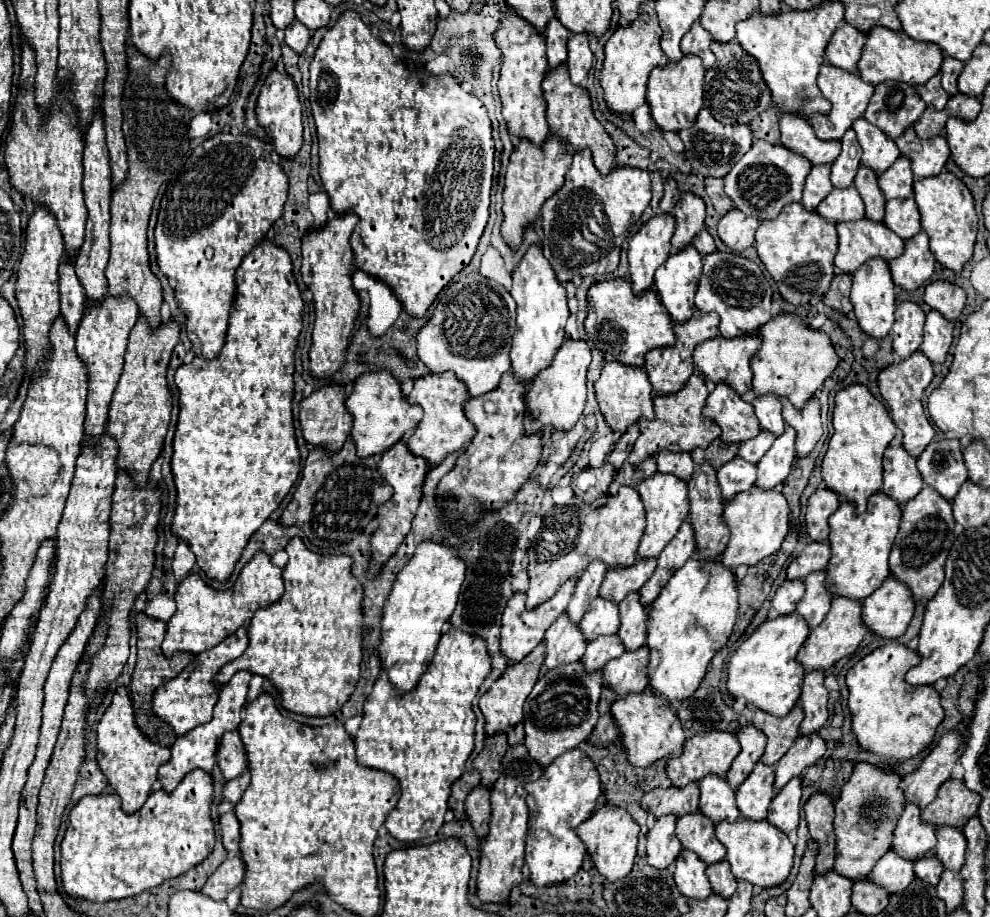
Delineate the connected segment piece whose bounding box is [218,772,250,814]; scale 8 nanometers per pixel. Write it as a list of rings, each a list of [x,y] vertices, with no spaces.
[[[248,772],[238,776],[238,778],[234,778],[234,780],[228,780],[228,784],[224,788],[224,798],[222,798],[220,806],[218,806],[218,812],[220,814],[232,812],[236,808],[236,804],[240,802],[240,798],[246,792],[248,786],[250,786],[250,774]]]

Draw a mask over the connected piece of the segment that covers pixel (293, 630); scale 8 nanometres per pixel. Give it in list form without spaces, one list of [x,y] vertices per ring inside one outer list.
[[[292,538],[286,552],[288,564],[282,574],[286,592],[274,604],[256,610],[248,626],[250,644],[244,656],[228,662],[216,682],[224,684],[238,670],[250,670],[272,678],[282,692],[284,708],[306,716],[328,716],[342,708],[360,680],[364,588],[352,574],[348,554],[316,554],[300,538]]]

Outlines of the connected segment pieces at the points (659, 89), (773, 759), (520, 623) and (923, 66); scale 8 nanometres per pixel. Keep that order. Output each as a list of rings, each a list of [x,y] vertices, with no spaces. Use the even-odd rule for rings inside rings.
[[[686,54],[680,62],[668,62],[650,72],[646,102],[652,108],[652,120],[662,130],[680,132],[696,122],[700,108],[704,106],[704,66],[698,56]]]
[[[800,704],[794,706],[784,718],[768,714],[766,722],[762,724],[762,730],[768,736],[768,746],[760,760],[768,764],[776,764],[794,744],[802,720],[804,720],[804,708]]]
[[[570,578],[570,580],[556,592],[556,596],[552,596],[552,600],[548,600],[548,602],[540,604],[538,608],[532,608],[532,610],[526,608],[526,604],[524,604],[526,598],[524,598],[524,594],[520,594],[520,592],[512,594],[512,598],[508,600],[508,604],[506,604],[506,608],[504,608],[504,614],[502,614],[502,632],[500,632],[500,650],[508,656],[510,664],[520,662],[524,656],[528,656],[528,654],[542,642],[544,632],[548,630],[548,626],[556,620],[556,616],[560,616],[560,614],[566,610],[568,602],[570,602],[570,598],[572,598],[572,594],[574,594],[574,588],[576,588],[576,578]]]
[[[874,26],[866,34],[866,44],[858,60],[858,74],[864,76],[864,80],[874,86],[884,80],[900,80],[916,86],[916,84],[928,82],[940,70],[942,60],[944,60],[944,54],[936,44],[918,42],[910,38],[906,32],[892,32],[884,26]]]

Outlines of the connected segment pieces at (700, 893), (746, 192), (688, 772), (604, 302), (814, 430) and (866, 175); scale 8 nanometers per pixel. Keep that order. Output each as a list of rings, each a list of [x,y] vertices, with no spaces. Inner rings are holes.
[[[682,850],[676,858],[676,870],[674,870],[674,882],[680,890],[680,894],[688,898],[704,898],[712,892],[708,876],[706,876],[708,864],[700,860],[692,850]]]
[[[754,140],[752,148],[732,166],[724,178],[724,190],[734,200],[736,208],[756,216],[758,220],[772,220],[780,214],[786,204],[800,202],[804,180],[812,168],[812,162],[798,152],[778,144],[768,144],[764,140]]]
[[[706,732],[706,734],[698,734],[686,740],[684,744],[684,752],[682,756],[670,758],[666,772],[672,780],[674,786],[686,786],[692,780],[702,780],[706,774],[726,774],[730,770],[730,764],[734,762],[734,758],[740,754],[740,744],[738,738],[730,732]]]
[[[626,278],[602,280],[590,286],[588,316],[584,326],[590,336],[590,342],[594,342],[596,348],[604,350],[606,360],[616,358],[630,366],[642,366],[648,350],[674,344],[672,318],[668,316],[658,294],[654,290],[634,294],[632,284]]]
[[[812,396],[804,408],[794,408],[788,398],[780,398],[782,402],[782,416],[784,422],[796,428],[796,456],[806,456],[822,436],[822,422],[820,422],[820,404],[818,398]]]
[[[860,166],[858,174],[854,178],[854,186],[858,188],[858,192],[866,204],[866,216],[870,220],[882,220],[886,198],[878,186],[876,174],[868,166]]]

